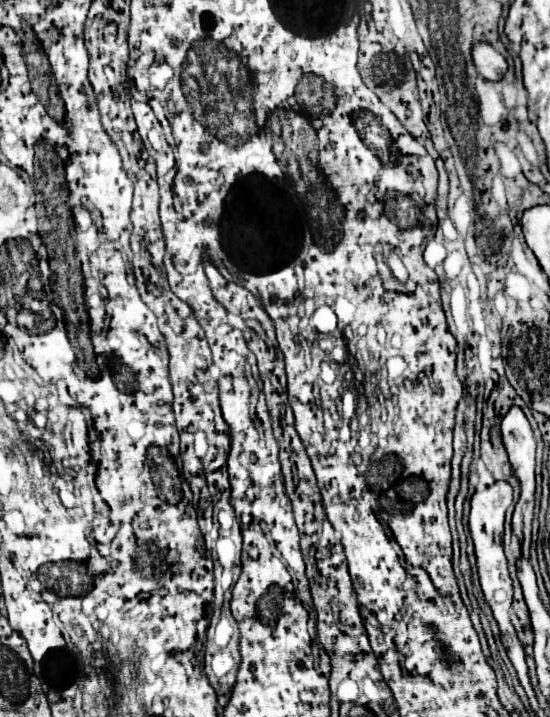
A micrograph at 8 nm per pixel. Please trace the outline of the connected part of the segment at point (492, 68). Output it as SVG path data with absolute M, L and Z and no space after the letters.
M479 42L473 46L473 62L477 72L491 82L501 80L507 74L507 60L491 46L485 42Z

